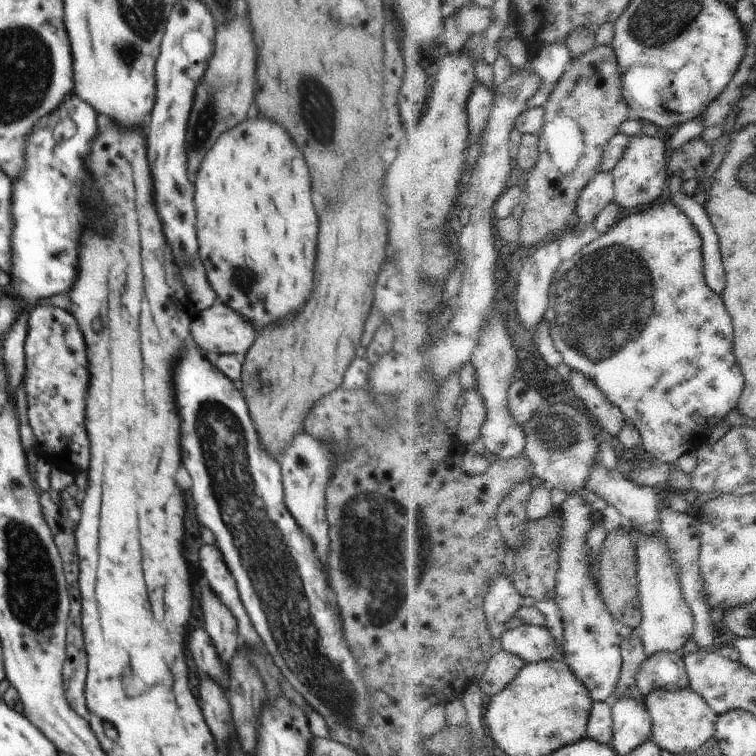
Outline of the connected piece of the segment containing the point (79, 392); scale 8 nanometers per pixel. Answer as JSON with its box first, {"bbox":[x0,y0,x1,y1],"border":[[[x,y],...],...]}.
{"bbox":[24,305,90,475],"border":[[[34,305],[29,312],[28,330],[24,345],[25,373],[28,399],[28,420],[36,436],[39,458],[58,465],[60,469],[76,475],[89,468],[90,443],[85,427],[86,395],[90,380],[86,343],[74,315],[63,308],[50,305]]]}

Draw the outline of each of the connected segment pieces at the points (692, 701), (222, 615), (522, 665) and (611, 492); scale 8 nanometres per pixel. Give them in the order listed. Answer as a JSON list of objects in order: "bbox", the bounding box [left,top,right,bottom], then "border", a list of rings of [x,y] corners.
[{"bbox":[646,688,721,755],"border":[[[692,688],[684,691],[653,692],[646,700],[647,708],[653,714],[653,740],[674,755],[689,755],[700,751],[702,747],[717,736],[718,721],[721,716],[712,705]]]},{"bbox":[200,584,242,665],"border":[[[204,584],[200,592],[204,608],[204,630],[213,640],[223,665],[228,665],[242,642],[236,617],[209,584]]]},{"bbox":[480,650,528,699],"border":[[[503,650],[488,659],[489,666],[480,686],[486,699],[504,692],[528,666],[528,661],[513,652]]]},{"bbox":[586,458,667,535],"border":[[[598,458],[598,465],[592,471],[588,479],[586,490],[597,493],[600,497],[604,498],[610,505],[615,505],[623,516],[623,526],[634,526],[638,531],[644,531],[649,535],[655,535],[662,531],[663,522],[661,519],[660,502],[667,493],[664,486],[657,486],[656,494],[648,494],[650,490],[642,490],[631,478],[620,470],[606,468]]]}]

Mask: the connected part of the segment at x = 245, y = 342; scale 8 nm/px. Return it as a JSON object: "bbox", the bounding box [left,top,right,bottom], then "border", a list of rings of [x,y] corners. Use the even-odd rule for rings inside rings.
{"bbox":[190,301,258,359],"border":[[[222,301],[214,302],[210,308],[199,311],[199,315],[190,324],[192,340],[196,342],[203,356],[209,359],[214,355],[246,354],[257,335],[258,332],[250,321],[234,312]]]}

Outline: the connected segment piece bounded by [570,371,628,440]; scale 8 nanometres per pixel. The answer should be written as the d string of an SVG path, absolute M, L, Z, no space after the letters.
M571 371L570 382L573 390L576 392L576 396L578 396L578 398L584 402L585 407L596 416L596 420L601 424L601 427L606 429L610 436L620 440L621 434L628 424L620 407L615 405L606 394L602 392L602 389L595 383L595 381L584 375L583 372Z

